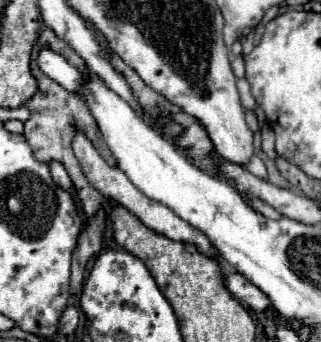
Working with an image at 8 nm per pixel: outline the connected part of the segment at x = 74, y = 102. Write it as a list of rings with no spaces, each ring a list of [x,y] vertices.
[[[45,28],[45,40],[37,40],[35,50],[33,50],[33,56],[31,56],[31,70],[33,70],[33,76],[37,78],[37,82],[39,82],[39,92],[27,102],[27,108],[31,110],[31,118],[29,118],[29,122],[25,122],[25,140],[27,140],[29,146],[33,148],[35,158],[41,160],[41,162],[45,162],[45,164],[49,164],[51,160],[59,160],[59,162],[65,166],[65,170],[69,172],[69,176],[71,176],[71,180],[73,180],[73,184],[75,184],[75,188],[77,188],[77,194],[79,194],[79,200],[81,200],[81,204],[83,204],[83,210],[85,210],[85,214],[89,216],[89,226],[81,232],[79,242],[77,242],[75,252],[73,252],[71,294],[77,294],[77,292],[81,292],[81,286],[83,286],[87,260],[89,260],[93,254],[97,254],[97,252],[101,250],[101,246],[103,246],[103,216],[101,216],[103,194],[97,192],[97,190],[89,184],[89,180],[85,178],[85,174],[83,174],[83,170],[81,170],[81,166],[79,166],[79,162],[77,162],[77,158],[73,156],[71,140],[73,140],[75,132],[81,130],[81,132],[97,146],[99,154],[101,154],[109,164],[117,164],[117,162],[115,162],[111,150],[103,144],[101,132],[99,132],[99,128],[97,128],[97,122],[95,122],[95,118],[91,116],[89,106],[87,106],[87,102],[83,100],[83,96],[77,94],[77,92],[67,92],[67,90],[65,90],[63,86],[59,86],[55,80],[51,80],[49,76],[45,76],[45,74],[41,72],[41,68],[37,66],[37,56],[39,56],[39,50],[43,50],[43,48],[51,48],[53,52],[59,52],[59,54],[67,56],[69,62],[75,64],[81,72],[85,72],[85,66],[83,66],[83,60],[73,52],[73,48],[71,48],[63,38],[55,36],[49,28]]]

